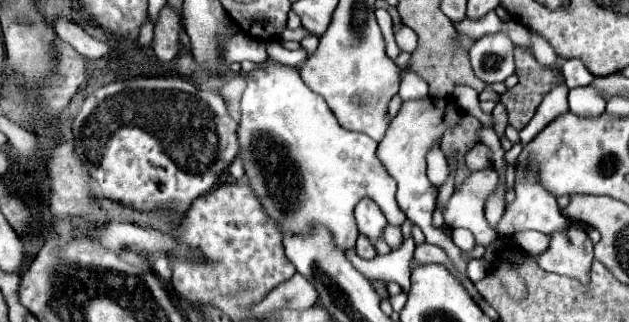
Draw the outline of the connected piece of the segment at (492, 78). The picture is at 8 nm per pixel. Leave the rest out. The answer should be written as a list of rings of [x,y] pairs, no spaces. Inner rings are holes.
[[[502,31],[484,35],[468,49],[474,75],[484,83],[506,81],[514,73],[514,45]]]

